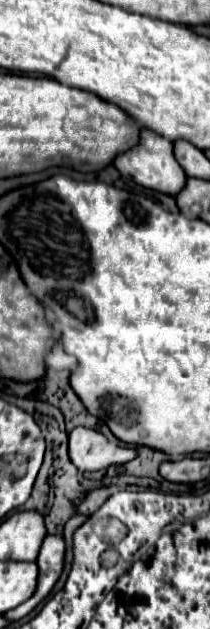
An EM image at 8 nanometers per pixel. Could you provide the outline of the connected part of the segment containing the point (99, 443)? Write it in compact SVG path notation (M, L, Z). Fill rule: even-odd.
M74 428L70 432L70 460L80 472L106 470L112 464L132 460L136 452L106 440L104 434L90 428Z

